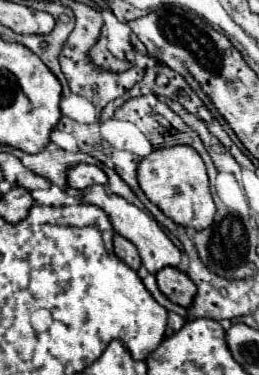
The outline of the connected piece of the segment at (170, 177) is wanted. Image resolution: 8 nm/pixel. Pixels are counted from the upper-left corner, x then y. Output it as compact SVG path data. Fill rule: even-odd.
M174 145L154 149L138 163L138 183L146 197L174 223L194 231L206 229L212 223L216 207L210 193L210 181L206 175L206 165L194 147Z

